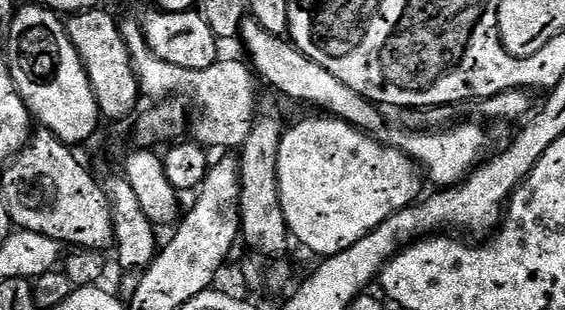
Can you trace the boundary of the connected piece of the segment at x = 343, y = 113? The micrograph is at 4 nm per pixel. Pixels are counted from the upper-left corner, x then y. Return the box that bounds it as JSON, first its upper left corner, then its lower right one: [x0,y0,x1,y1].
[240,18,491,186]

